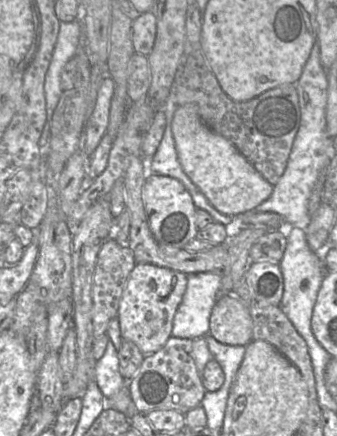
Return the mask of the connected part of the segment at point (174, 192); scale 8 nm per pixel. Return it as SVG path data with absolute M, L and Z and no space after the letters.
M148 172L142 188L142 200L150 230L160 245L183 249L187 242L196 238L197 208L181 181L170 176Z

